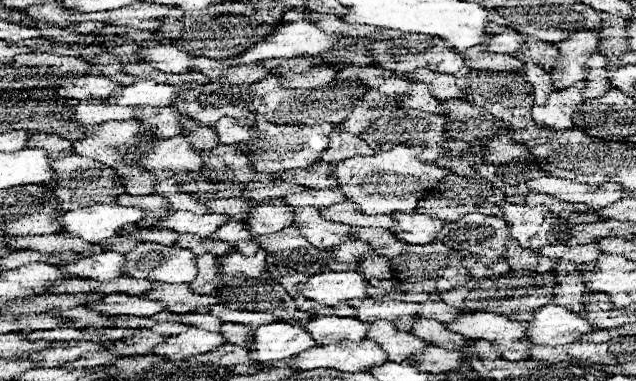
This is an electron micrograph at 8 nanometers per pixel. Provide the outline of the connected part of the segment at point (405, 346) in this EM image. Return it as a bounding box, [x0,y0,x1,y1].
[367,320,429,364]

